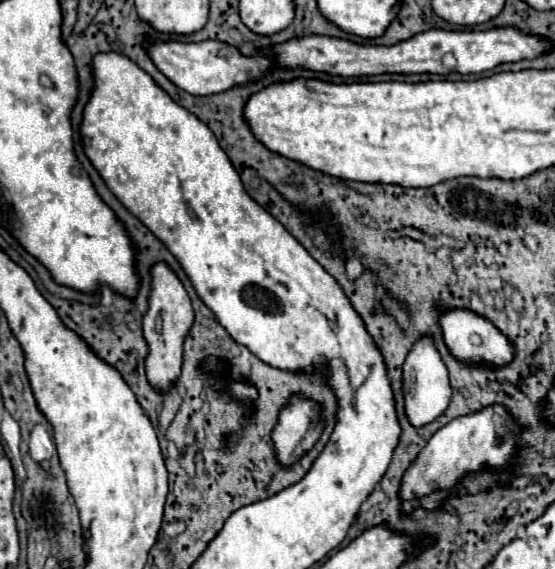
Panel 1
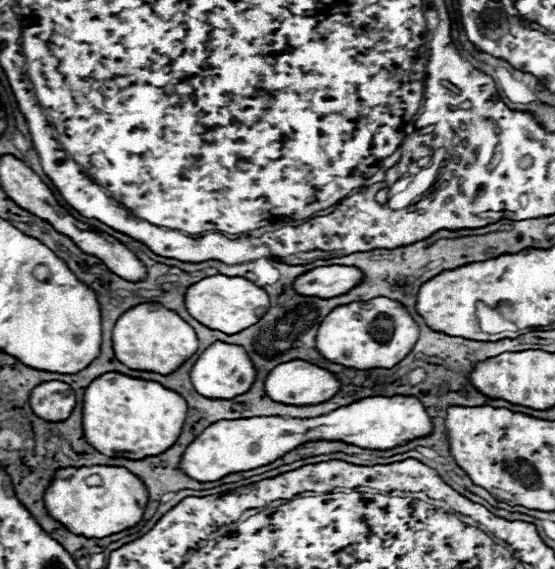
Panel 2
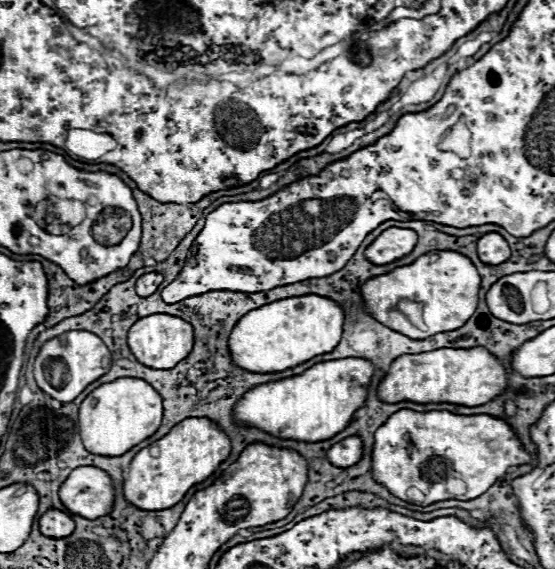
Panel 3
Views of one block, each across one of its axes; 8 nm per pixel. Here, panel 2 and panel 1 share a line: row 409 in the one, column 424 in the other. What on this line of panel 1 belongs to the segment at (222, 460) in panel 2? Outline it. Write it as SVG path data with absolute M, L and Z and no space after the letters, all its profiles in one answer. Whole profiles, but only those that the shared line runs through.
M420 338L404 362L404 402L406 402L406 416L410 424L424 426L436 420L446 410L450 396L452 396L452 388L448 382L448 370L440 360L434 342L430 338Z

